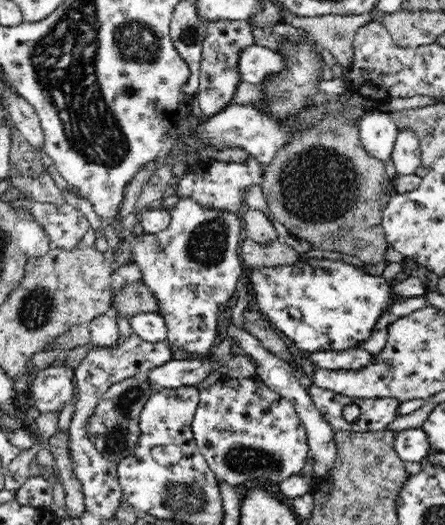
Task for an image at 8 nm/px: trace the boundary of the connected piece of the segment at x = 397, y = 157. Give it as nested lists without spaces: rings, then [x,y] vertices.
[[[400,130],[392,151],[392,160],[398,175],[415,174],[417,167],[422,165],[419,138],[411,130]]]

